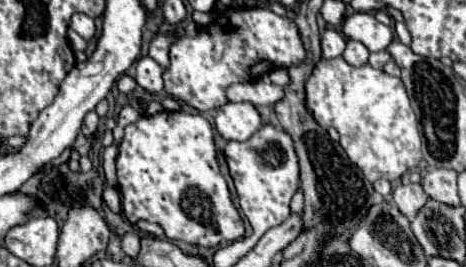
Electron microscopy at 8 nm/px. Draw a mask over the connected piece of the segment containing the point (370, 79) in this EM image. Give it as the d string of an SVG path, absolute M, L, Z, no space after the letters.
M322 58L306 82L306 106L312 110L316 122L322 128L334 126L338 130L340 146L344 148L348 158L364 172L364 176L370 182L374 182L378 178L396 182L396 180L400 180L400 176L404 172L418 168L418 164L422 160L418 122L410 108L410 100L408 100L408 94L406 94L400 78L388 76L384 70L376 70L370 64L356 68L356 66L350 66L344 58L334 58L334 60Z

